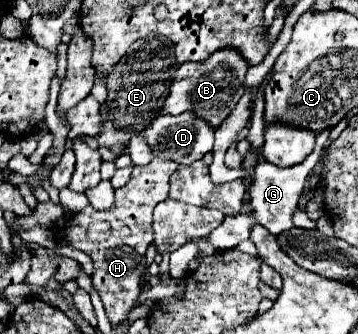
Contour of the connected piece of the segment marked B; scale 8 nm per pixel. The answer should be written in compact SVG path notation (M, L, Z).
M235 47L219 49L205 61L185 61L175 71L173 85L161 113L179 115L191 109L197 117L203 117L205 121L209 121L211 127L219 127L221 121L231 113L235 103L243 95L243 77L247 73L247 67L249 63L243 59L243 55Z

